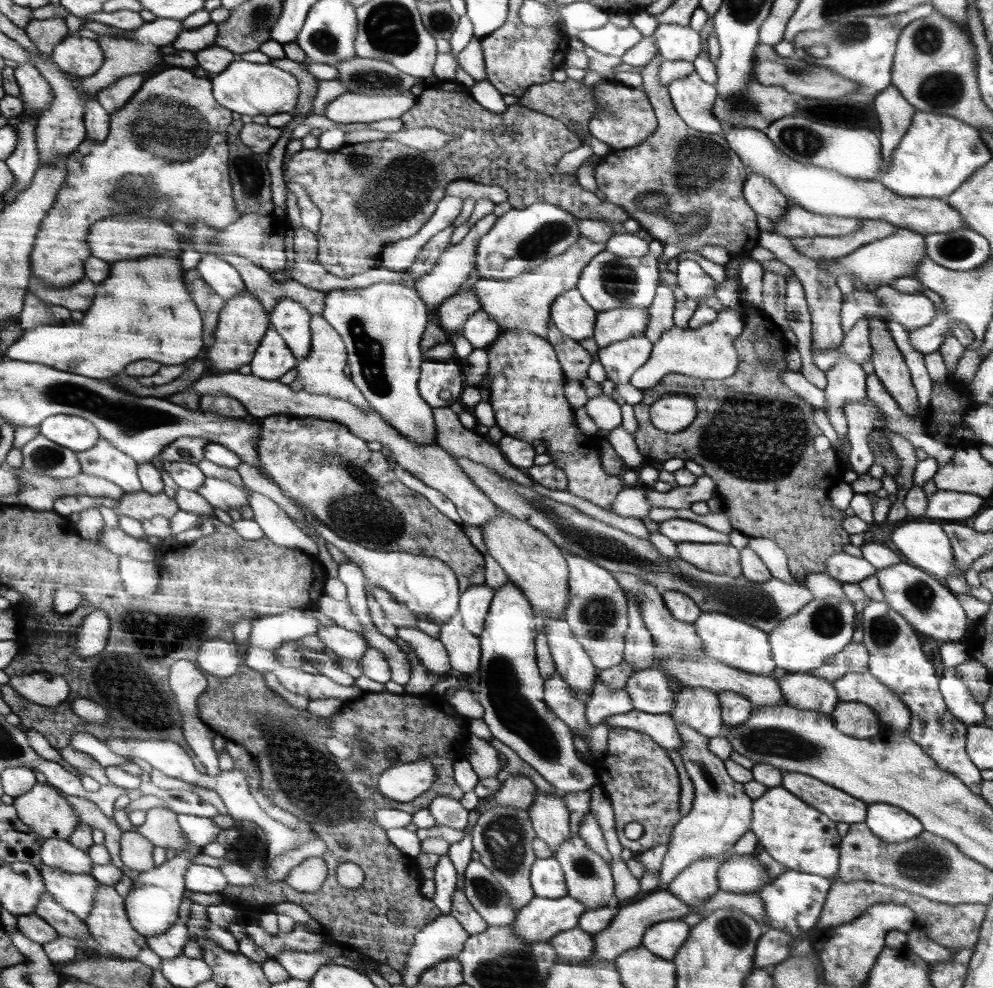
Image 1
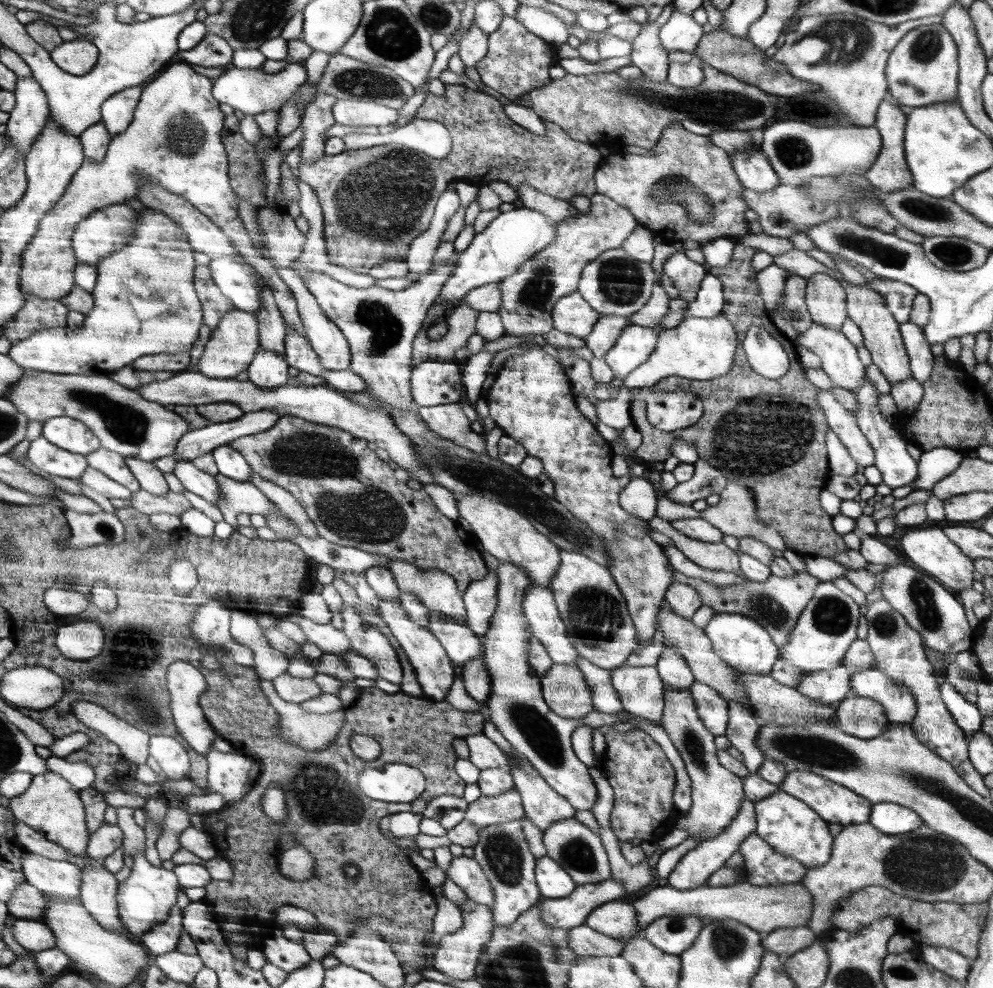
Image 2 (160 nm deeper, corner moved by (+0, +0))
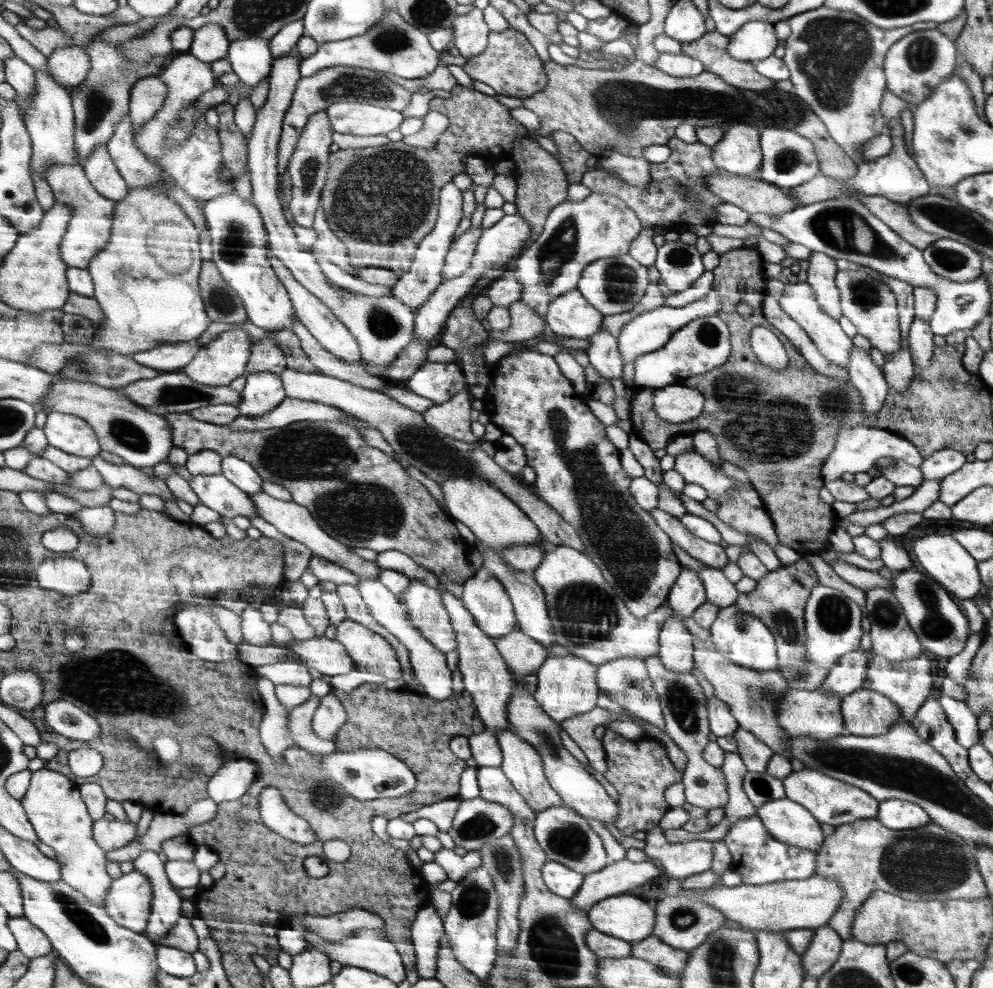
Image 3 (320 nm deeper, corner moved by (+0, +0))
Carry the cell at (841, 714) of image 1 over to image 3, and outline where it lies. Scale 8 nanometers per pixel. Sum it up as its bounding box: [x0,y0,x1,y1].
[841,688,901,736]

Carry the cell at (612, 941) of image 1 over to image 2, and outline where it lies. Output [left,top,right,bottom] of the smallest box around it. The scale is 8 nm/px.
[615,880,814,943]

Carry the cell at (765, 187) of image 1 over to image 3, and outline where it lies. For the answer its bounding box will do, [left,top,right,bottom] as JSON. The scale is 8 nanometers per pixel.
[712,123,764,178]

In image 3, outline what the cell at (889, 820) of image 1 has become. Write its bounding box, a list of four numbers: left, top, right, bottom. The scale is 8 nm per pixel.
[876,799,931,830]

